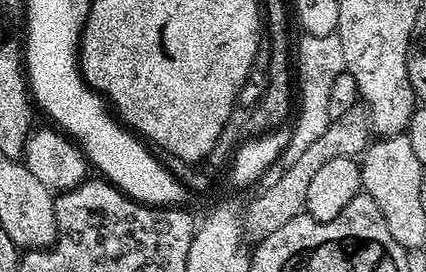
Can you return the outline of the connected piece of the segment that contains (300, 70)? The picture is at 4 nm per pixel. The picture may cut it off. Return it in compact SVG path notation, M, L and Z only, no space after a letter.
M305 33L302 38L297 45L297 57L295 53L297 95L298 98L299 95L301 97L300 103L299 100L297 103L299 117L295 123L293 121L291 141L279 160L282 168L294 164L326 131L331 120L330 112L327 110L331 86L335 83L335 79L346 70L342 43L335 33L327 36Z

